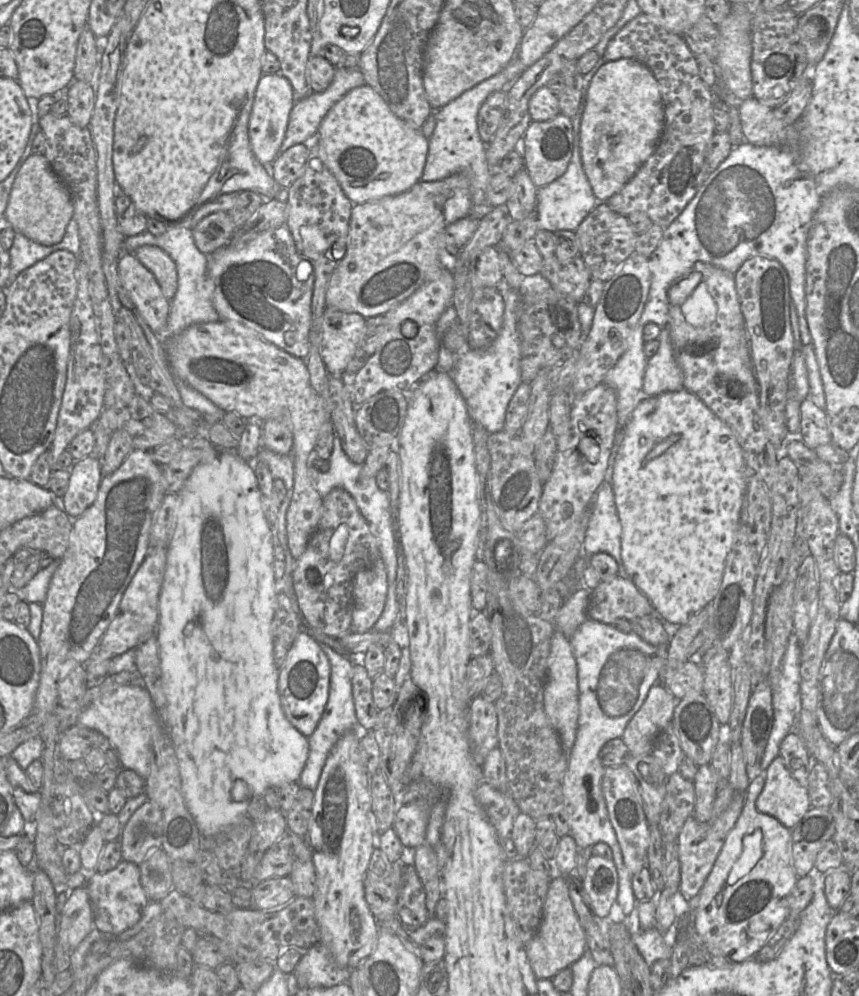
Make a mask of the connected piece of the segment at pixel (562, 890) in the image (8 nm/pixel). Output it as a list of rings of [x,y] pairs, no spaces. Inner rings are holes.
[[[562,875],[551,878],[543,904],[542,919],[539,928],[533,938],[525,945],[527,958],[535,977],[537,979],[553,978],[558,972],[571,967],[574,962],[579,960],[586,949],[585,933],[570,899],[567,881]]]

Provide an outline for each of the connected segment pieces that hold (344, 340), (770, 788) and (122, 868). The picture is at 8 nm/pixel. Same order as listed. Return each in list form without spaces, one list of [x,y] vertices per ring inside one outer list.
[[[326,307],[321,326],[321,357],[330,375],[341,376],[366,333],[366,319]]]
[[[777,756],[766,770],[765,785],[756,801],[756,809],[792,830],[810,808],[808,789],[791,777],[782,758]]]
[[[123,859],[116,868],[106,873],[97,871],[89,873],[87,890],[91,902],[93,925],[105,933],[120,934],[134,926],[150,903],[140,882],[139,866]]]

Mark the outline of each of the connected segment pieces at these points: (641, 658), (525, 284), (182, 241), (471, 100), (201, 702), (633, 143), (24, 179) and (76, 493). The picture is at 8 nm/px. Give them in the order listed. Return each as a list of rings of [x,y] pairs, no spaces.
[[[587,618],[580,627],[575,631],[575,633],[570,638],[570,644],[572,647],[572,651],[576,660],[577,664],[577,676],[578,676],[578,702],[579,702],[579,715],[578,715],[578,727],[577,727],[577,733],[576,733],[576,739],[573,745],[573,748],[571,750],[571,753],[568,757],[568,767],[567,771],[564,777],[563,782],[563,809],[567,812],[569,815],[569,825],[570,825],[570,834],[575,839],[577,847],[584,848],[584,847],[592,847],[596,843],[603,842],[606,843],[612,850],[612,860],[614,862],[614,865],[617,870],[618,875],[618,894],[616,902],[621,907],[623,913],[626,916],[629,916],[632,912],[632,910],[635,908],[638,901],[632,890],[632,876],[629,872],[629,870],[626,868],[623,856],[621,852],[621,848],[619,846],[615,831],[612,827],[612,824],[609,820],[608,811],[604,799],[604,795],[602,792],[602,778],[605,772],[605,768],[602,763],[599,760],[599,752],[603,745],[608,742],[611,739],[614,738],[621,738],[624,730],[628,724],[628,722],[632,719],[632,717],[635,715],[635,713],[640,709],[643,702],[645,701],[647,694],[650,690],[650,688],[659,681],[659,672],[661,668],[666,664],[667,661],[667,653],[668,653],[668,645],[664,646],[655,646],[651,645],[647,642],[645,642],[643,639],[641,639],[638,635],[636,635],[633,632],[622,632],[619,629],[617,629],[614,625],[608,625],[596,620],[593,620],[591,618]]]
[[[540,273],[525,276],[518,291],[509,288],[503,280],[496,287],[503,297],[505,309],[502,327],[492,343],[483,351],[470,349],[457,356],[453,369],[448,372],[463,396],[471,421],[488,433],[504,429],[506,409],[518,386],[522,383],[520,369],[520,339],[517,330],[517,305],[527,294],[541,294],[552,289],[551,284]]]
[[[168,225],[165,233],[160,236],[154,236],[148,230],[138,235],[128,236],[124,241],[124,251],[134,253],[138,247],[143,245],[160,247],[169,254],[177,267],[178,288],[171,300],[167,325],[163,334],[160,335],[164,345],[194,324],[220,321],[212,301],[214,284],[207,267],[207,255],[198,249],[192,230],[188,226]]]
[[[513,56],[501,71],[463,92],[433,113],[436,126],[429,139],[427,160],[421,179],[423,181],[437,181],[455,173],[464,174],[470,182],[472,196],[472,207],[468,216],[481,219],[494,208],[487,201],[487,189],[493,171],[486,160],[486,144],[482,141],[478,131],[477,116],[479,109],[491,93],[495,91],[508,92],[524,69],[525,67],[519,58]]]
[[[219,450],[217,456],[212,461],[205,461],[197,465],[188,479],[186,480],[183,488],[180,492],[177,492],[180,497],[180,507],[177,514],[177,524],[174,534],[167,546],[167,559],[166,569],[164,573],[164,579],[161,586],[159,596],[159,619],[156,628],[156,639],[158,642],[161,672],[162,672],[162,685],[168,704],[168,720],[170,724],[170,736],[172,738],[172,744],[177,758],[179,773],[181,779],[181,789],[186,807],[193,817],[198,831],[203,839],[212,838],[220,833],[224,828],[230,826],[232,823],[236,823],[240,818],[247,816],[247,810],[249,804],[255,798],[261,798],[262,794],[267,788],[277,788],[281,785],[297,782],[306,764],[309,755],[309,742],[308,738],[302,735],[285,717],[281,707],[280,697],[278,693],[278,675],[279,669],[276,667],[274,662],[273,650],[274,650],[274,638],[271,633],[271,624],[275,614],[276,608],[276,596],[279,591],[279,583],[275,579],[274,575],[274,532],[268,524],[261,504],[261,492],[258,487],[258,481],[255,472],[251,465],[243,461],[234,451]]]
[[[632,58],[605,62],[589,84],[580,125],[582,167],[599,201],[607,201],[633,177],[655,151],[663,128],[663,104],[652,71]]]
[[[32,153],[16,175],[4,222],[28,239],[41,245],[52,246],[63,239],[73,214],[74,207],[67,186],[54,172],[43,153]]]
[[[95,455],[74,461],[64,499],[64,511],[78,518],[95,501],[102,480],[101,460]]]

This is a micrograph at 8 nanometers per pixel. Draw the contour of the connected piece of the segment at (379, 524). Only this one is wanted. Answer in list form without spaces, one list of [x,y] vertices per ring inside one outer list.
[[[337,435],[334,437],[333,451],[329,458],[329,470],[322,473],[312,465],[313,461],[319,458],[315,449],[311,452],[308,461],[308,476],[313,488],[322,496],[327,496],[334,488],[342,488],[347,491],[355,500],[358,510],[368,523],[373,536],[376,538],[377,546],[380,550],[381,558],[386,567],[387,573],[387,598],[382,615],[376,622],[373,630],[377,632],[387,632],[392,628],[398,613],[396,600],[396,577],[397,577],[397,555],[396,539],[393,532],[393,522],[391,509],[389,507],[388,491],[382,491],[376,484],[375,477],[361,475],[363,464],[353,463],[342,449],[341,441]]]

